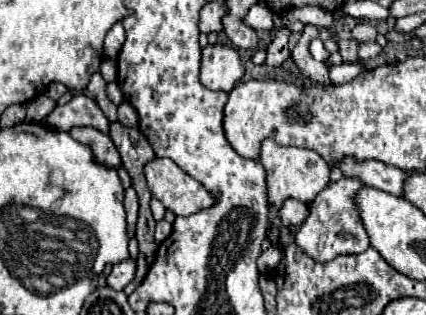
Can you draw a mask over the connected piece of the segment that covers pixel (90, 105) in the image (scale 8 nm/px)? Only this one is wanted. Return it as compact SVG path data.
M75 95L67 105L57 105L43 123L55 131L69 131L71 127L95 127L109 133L109 119L89 95Z

